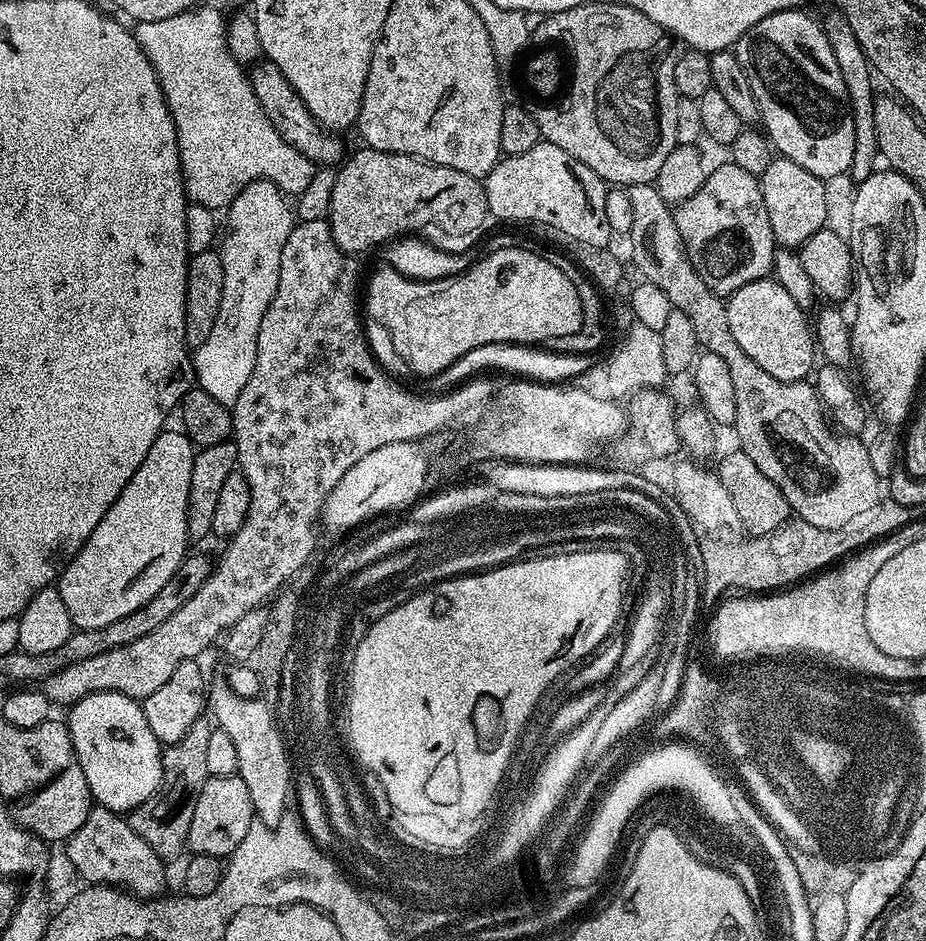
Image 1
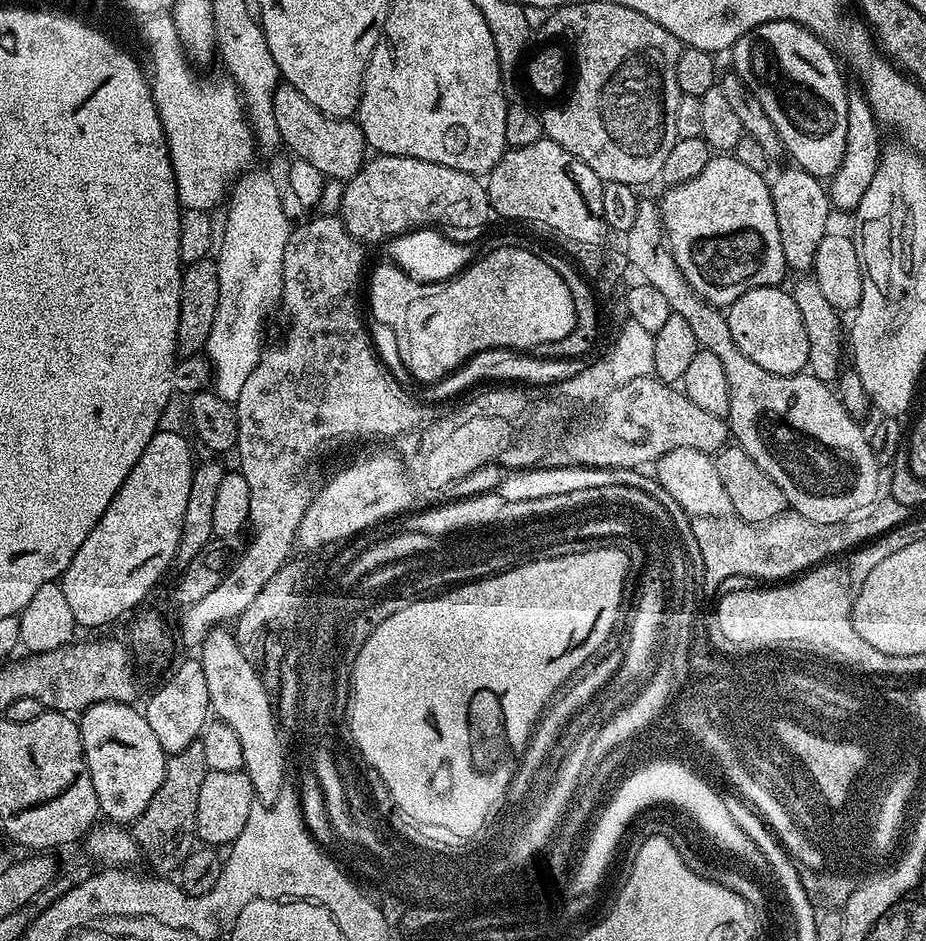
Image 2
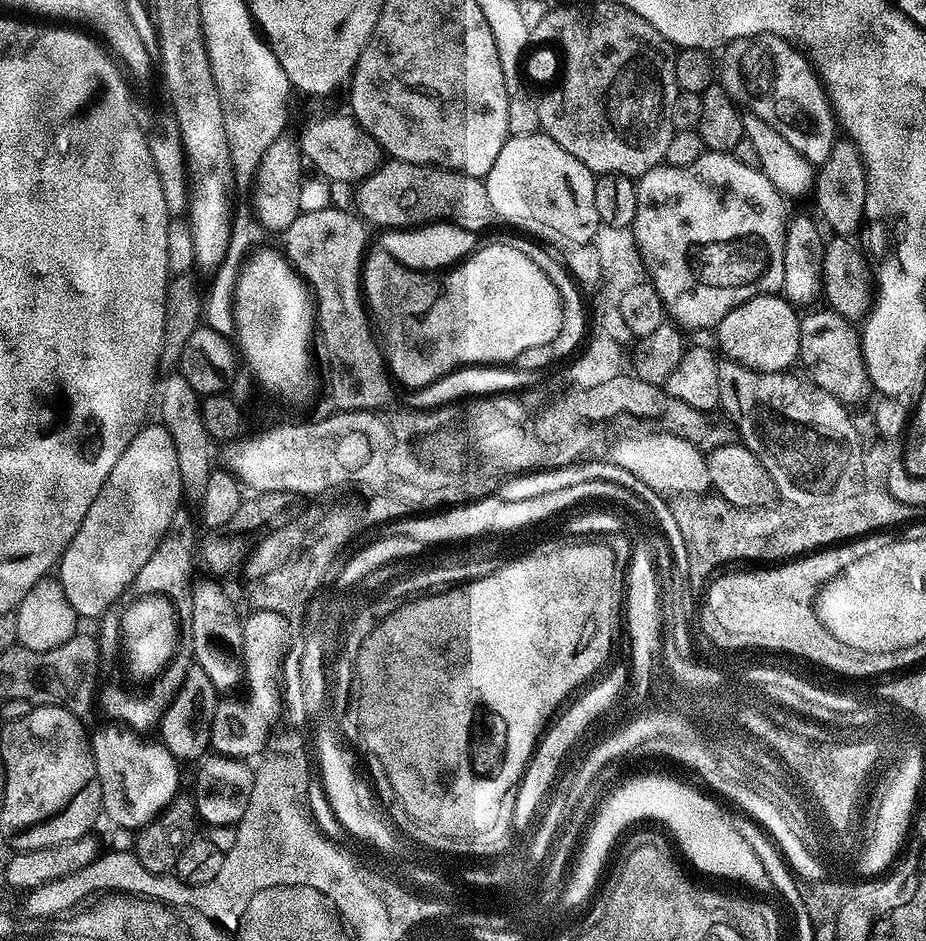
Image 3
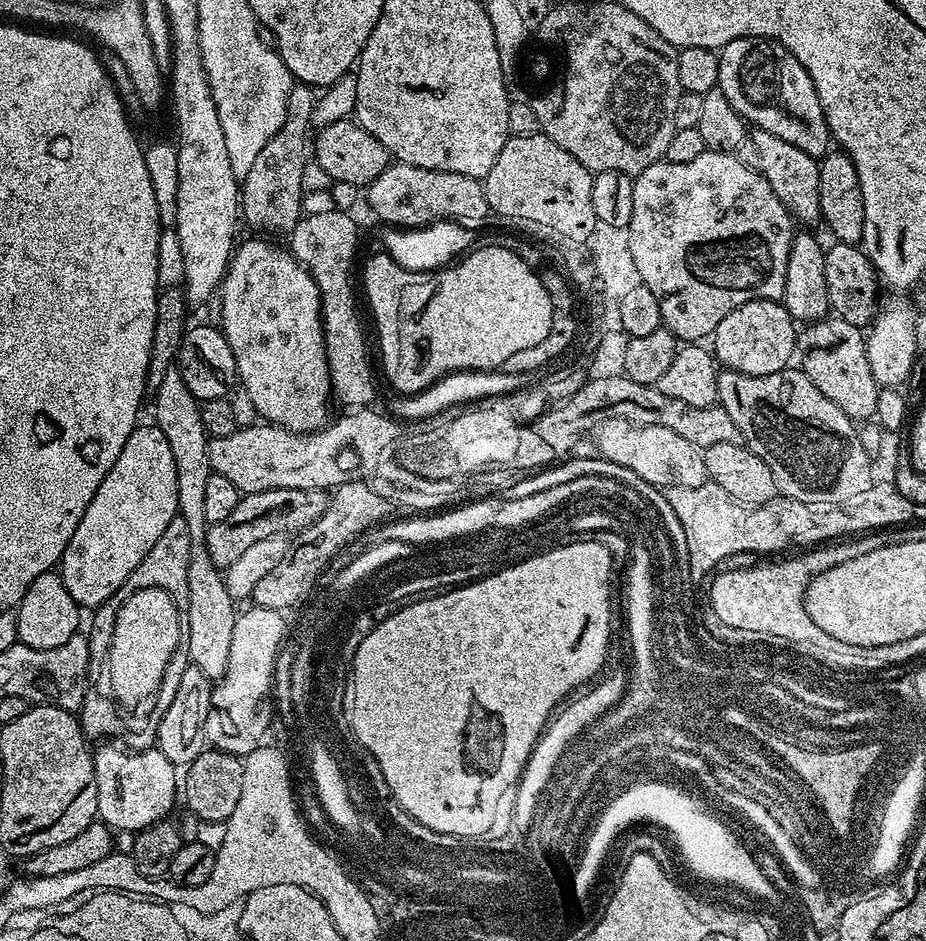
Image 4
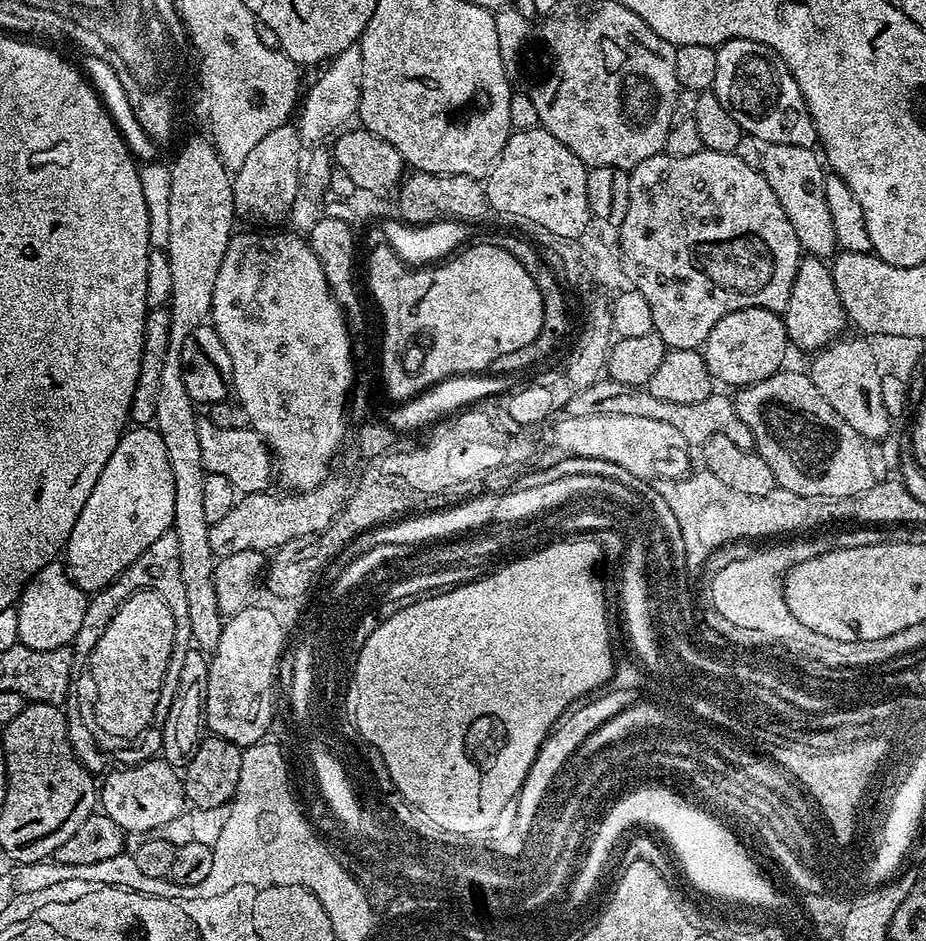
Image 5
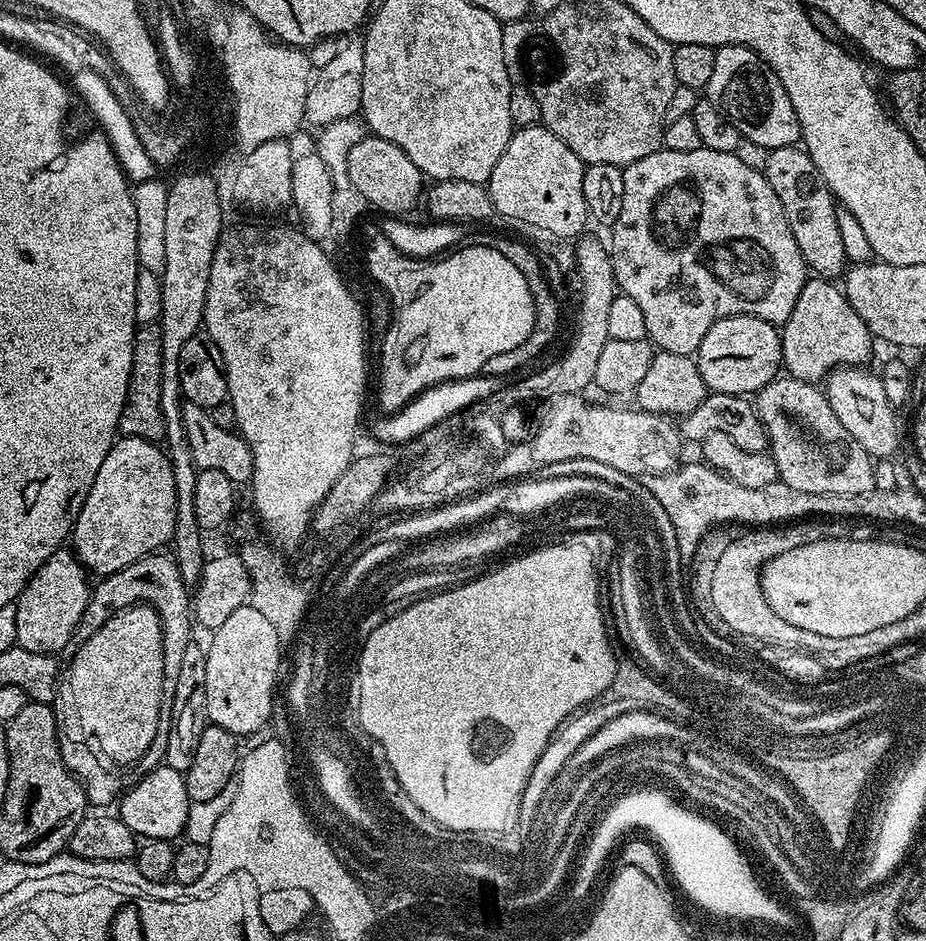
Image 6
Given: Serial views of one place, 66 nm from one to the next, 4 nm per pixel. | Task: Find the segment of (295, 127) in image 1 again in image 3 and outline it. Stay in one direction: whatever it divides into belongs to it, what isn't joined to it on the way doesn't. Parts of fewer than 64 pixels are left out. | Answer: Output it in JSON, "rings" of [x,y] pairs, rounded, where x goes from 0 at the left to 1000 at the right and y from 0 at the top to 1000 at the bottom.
{"rings":[[[346,123],[337,128],[322,143],[322,154],[327,169],[338,174],[340,182],[357,193],[374,193],[383,197],[393,191],[401,183],[405,183],[413,173],[413,158],[408,150],[390,134],[384,124]]]}

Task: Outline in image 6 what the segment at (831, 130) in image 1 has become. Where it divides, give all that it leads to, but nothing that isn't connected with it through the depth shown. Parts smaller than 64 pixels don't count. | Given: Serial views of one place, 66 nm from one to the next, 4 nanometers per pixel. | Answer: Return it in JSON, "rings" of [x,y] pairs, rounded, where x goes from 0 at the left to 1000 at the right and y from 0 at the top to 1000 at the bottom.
{"rings":[[[783,47],[773,51],[771,75],[762,95],[762,105],[788,130],[797,134],[800,146],[827,158],[853,157],[865,152],[862,123],[853,113],[849,91],[830,74],[821,58],[800,47]]]}

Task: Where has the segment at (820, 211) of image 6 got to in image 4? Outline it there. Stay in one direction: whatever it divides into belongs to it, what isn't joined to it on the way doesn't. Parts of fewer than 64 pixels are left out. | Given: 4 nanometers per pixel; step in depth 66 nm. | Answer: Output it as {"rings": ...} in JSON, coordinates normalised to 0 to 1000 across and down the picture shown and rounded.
{"rings":[[[812,136],[810,147],[819,159],[819,182],[832,193],[832,202],[840,206],[844,219],[856,235],[864,240],[887,237],[886,216],[883,215],[883,185],[886,176],[882,167],[870,164],[862,155],[853,155],[853,151],[844,151],[836,142],[822,136]]]}

